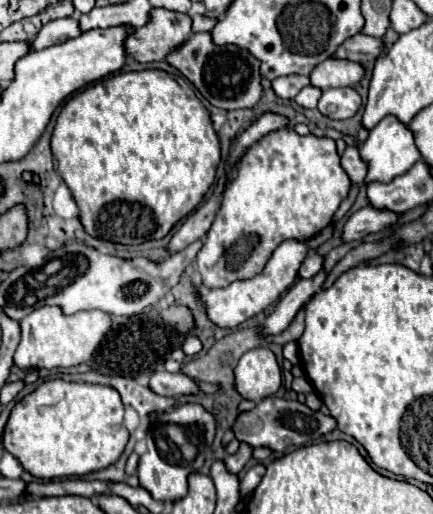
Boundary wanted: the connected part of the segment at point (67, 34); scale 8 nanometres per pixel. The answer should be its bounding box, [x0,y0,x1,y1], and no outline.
[31,18,81,50]

